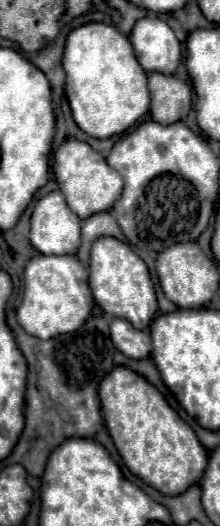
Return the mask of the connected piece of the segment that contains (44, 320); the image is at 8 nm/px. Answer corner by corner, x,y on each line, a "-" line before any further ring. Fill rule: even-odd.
38,254
26,262
24,268
24,298
16,310
18,324
40,340
50,340
58,334
68,334
78,330
90,316
94,306
88,288
88,270
80,264
74,254
44,256

